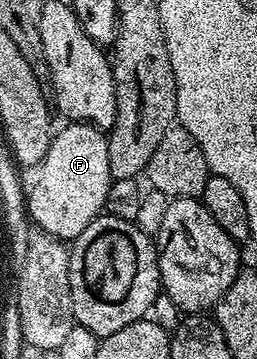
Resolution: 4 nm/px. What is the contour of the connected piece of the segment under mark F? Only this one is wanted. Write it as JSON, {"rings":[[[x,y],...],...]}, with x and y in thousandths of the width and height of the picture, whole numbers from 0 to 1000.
{"rings":[[[265,343],[233,373],[206,379],[187,396],[187,426],[148,462],[156,485],[140,493],[140,518],[125,526],[125,549],[105,552],[101,582],[121,613],[156,624],[152,635],[202,660],[288,666],[354,616],[393,602],[405,557],[420,540],[428,496],[420,490],[420,387],[393,362],[339,343]]]}

